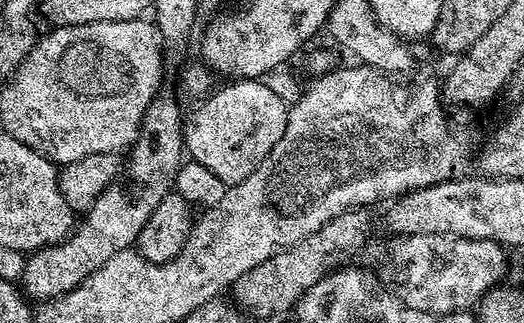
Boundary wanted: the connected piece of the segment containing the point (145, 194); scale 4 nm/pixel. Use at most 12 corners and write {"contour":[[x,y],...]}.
{"contour":[[154,100],[68,239],[26,259],[24,295],[56,300],[133,248],[174,191],[180,106]]}

